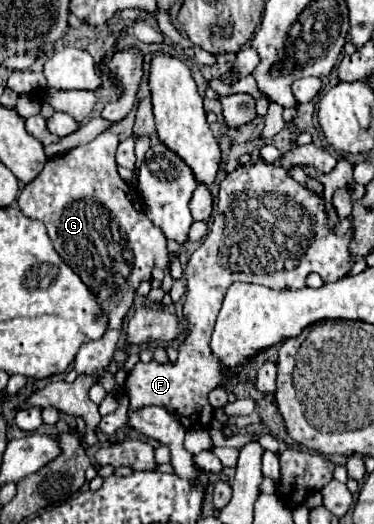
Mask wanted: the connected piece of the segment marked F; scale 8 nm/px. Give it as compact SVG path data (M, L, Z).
M265 160L237 166L221 182L217 210L223 218L223 230L213 232L211 228L185 268L187 292L183 318L187 338L177 348L177 362L137 362L123 386L131 410L161 406L171 412L185 430L209 430L213 408L207 394L225 386L229 372L239 374L245 370L245 364L239 364L239 368L223 368L209 348L215 318L233 282L245 280L271 290L299 290L305 288L305 278L311 272L319 272L323 282L335 282L353 266L349 260L349 242L353 236L351 218L339 220L337 214L327 218L323 198L291 180L285 168L271 166Z

